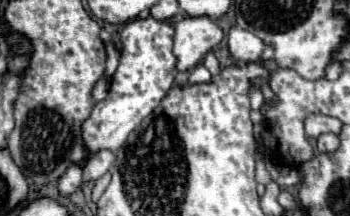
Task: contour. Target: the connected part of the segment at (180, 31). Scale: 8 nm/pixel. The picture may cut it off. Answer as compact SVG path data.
M182 18L174 24L174 56L178 72L192 70L206 52L222 40L222 30L210 18Z

